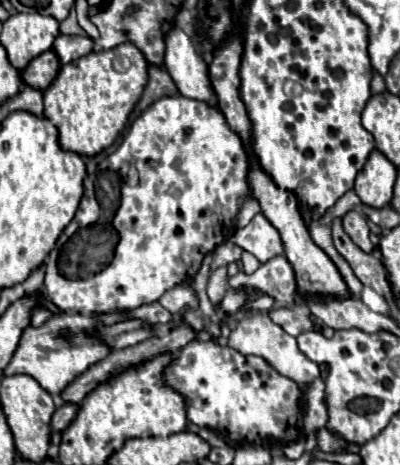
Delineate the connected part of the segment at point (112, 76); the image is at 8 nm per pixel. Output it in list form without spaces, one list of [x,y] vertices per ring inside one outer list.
[[[120,44],[118,48],[90,52],[70,64],[64,64],[56,80],[44,90],[44,116],[58,126],[58,140],[64,150],[78,152],[80,156],[94,156],[108,148],[124,130],[134,104],[140,100],[148,82],[148,64],[134,44]]]

